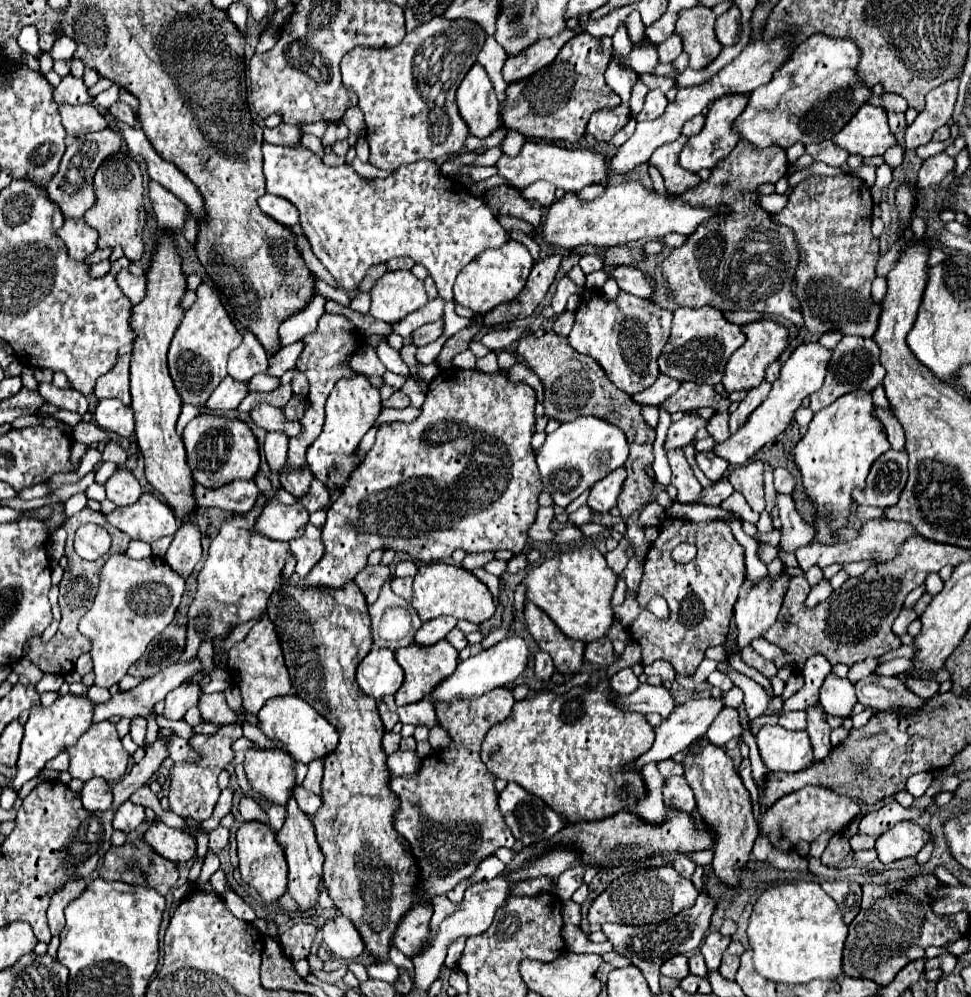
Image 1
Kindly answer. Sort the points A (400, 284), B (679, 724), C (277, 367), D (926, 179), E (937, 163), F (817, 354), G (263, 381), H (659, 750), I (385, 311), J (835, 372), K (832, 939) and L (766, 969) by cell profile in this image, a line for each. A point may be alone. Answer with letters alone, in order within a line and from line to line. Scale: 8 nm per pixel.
A I
B H
C
D E
F
G
J
K L

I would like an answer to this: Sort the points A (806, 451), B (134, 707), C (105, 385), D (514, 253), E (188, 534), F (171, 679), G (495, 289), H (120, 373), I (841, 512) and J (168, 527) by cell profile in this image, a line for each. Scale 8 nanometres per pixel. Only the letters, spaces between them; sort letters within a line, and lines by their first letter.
A I
B F
C H
D G
E
J

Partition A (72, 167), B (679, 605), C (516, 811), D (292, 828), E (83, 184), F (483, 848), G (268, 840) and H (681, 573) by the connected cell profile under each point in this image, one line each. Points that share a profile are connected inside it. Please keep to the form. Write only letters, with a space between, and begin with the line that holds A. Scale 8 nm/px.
A E
B H
C
D
F
G

